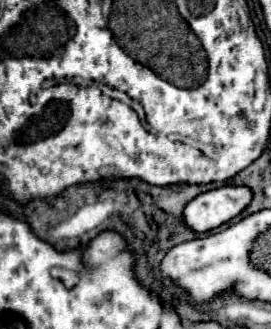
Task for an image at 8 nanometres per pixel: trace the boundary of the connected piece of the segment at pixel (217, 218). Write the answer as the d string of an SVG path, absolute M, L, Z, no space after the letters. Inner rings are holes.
M224 185L220 189L206 191L192 199L184 209L184 219L188 227L194 229L196 233L206 233L242 213L250 205L250 201L252 201L250 187Z

